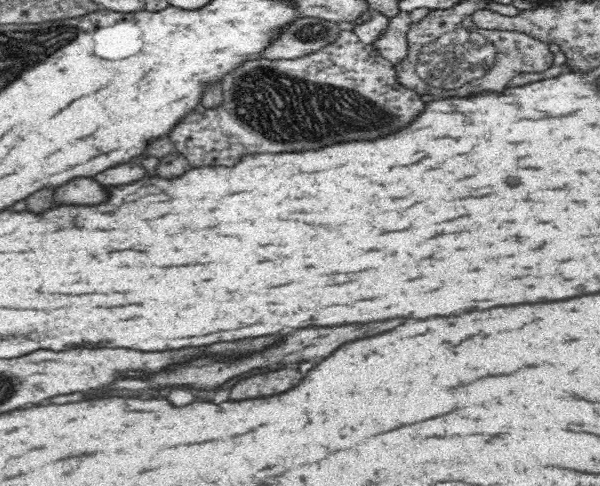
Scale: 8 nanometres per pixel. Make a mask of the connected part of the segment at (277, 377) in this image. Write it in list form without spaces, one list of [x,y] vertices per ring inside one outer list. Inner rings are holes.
[[[276,370],[276,372],[252,376],[248,380],[238,382],[236,386],[232,386],[232,400],[280,394],[280,392],[290,390],[302,378],[304,378],[304,374],[298,370]]]

